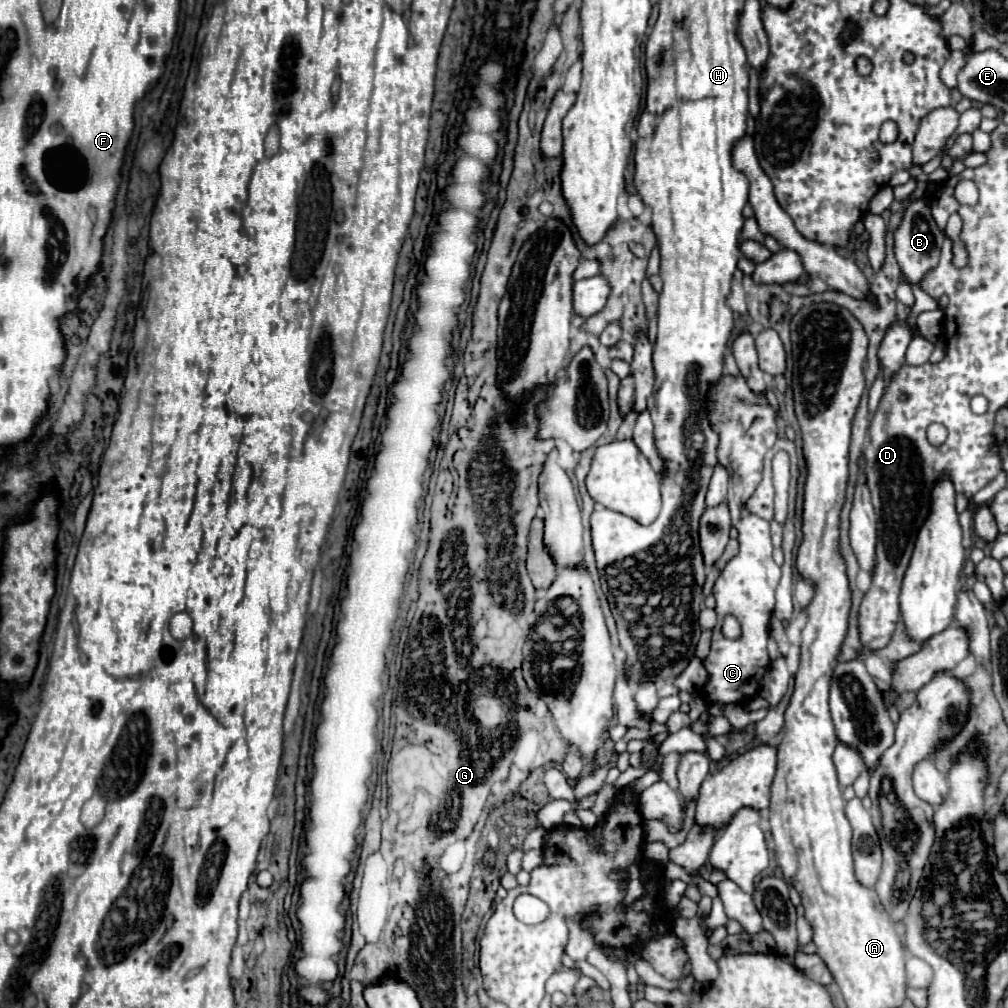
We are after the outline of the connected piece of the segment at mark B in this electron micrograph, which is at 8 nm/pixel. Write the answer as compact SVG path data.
M912 199L910 205L906 207L904 215L902 215L902 221L900 221L898 229L894 231L894 253L896 253L896 259L900 263L900 269L902 269L904 277L910 283L918 285L920 279L926 275L926 271L936 267L942 243L944 243L944 233L934 223L928 201L926 199Z

